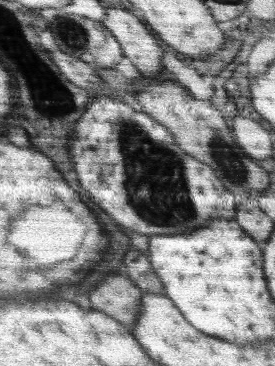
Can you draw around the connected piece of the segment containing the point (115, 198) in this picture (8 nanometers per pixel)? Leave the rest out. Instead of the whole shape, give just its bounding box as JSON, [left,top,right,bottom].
[70,96,237,234]

